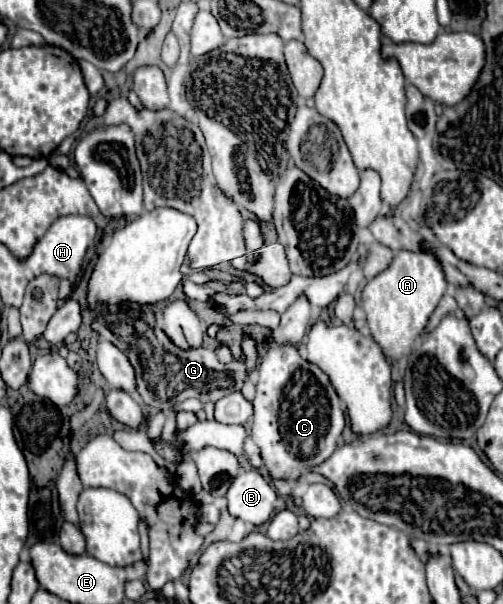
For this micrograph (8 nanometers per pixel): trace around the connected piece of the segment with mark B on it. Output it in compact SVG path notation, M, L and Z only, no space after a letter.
M242 471L226 493L228 513L252 525L264 525L276 511L278 495L272 485L256 471Z

